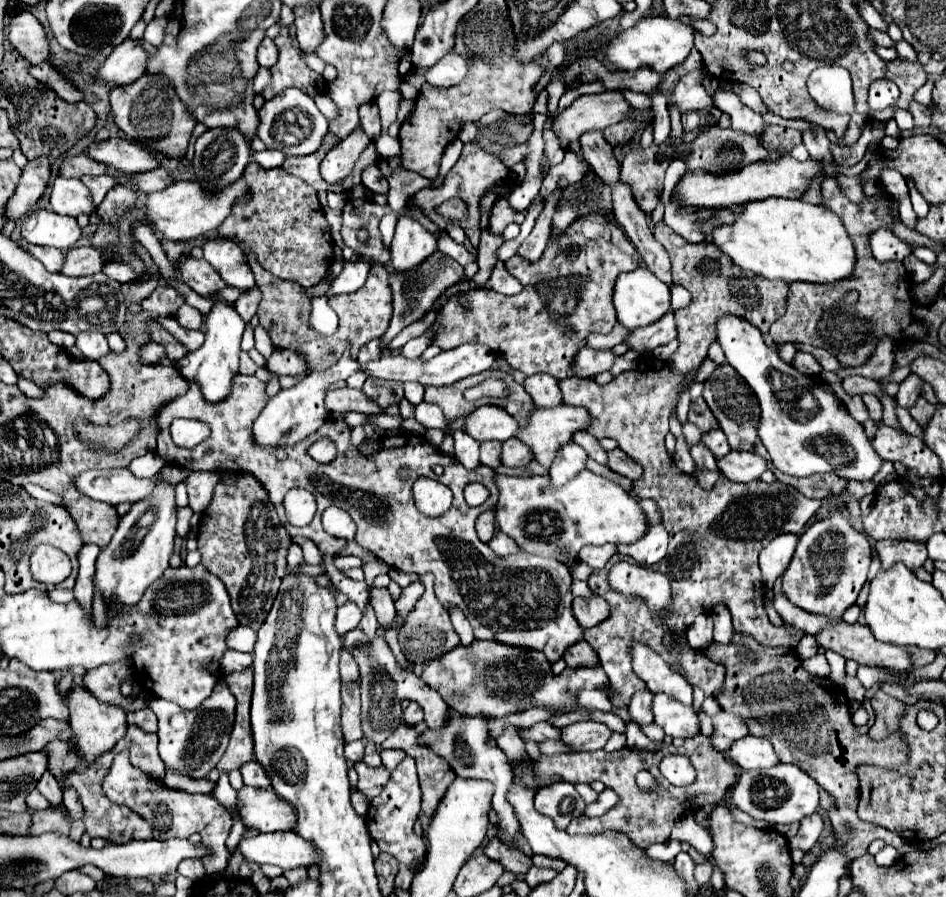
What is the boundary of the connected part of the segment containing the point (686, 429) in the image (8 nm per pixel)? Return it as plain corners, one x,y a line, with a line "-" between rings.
685,422
685,424
683,424
683,434
685,434
685,440
687,440
689,446
691,446
691,442
695,444
695,442
701,440
701,430
699,430
695,424

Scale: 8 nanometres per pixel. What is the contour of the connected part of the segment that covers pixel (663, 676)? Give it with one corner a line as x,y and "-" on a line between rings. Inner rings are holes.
633,642
629,648
633,652
633,672
651,692
665,692
683,704
693,702
693,688
681,674
669,668
661,654
653,652
647,644
641,642

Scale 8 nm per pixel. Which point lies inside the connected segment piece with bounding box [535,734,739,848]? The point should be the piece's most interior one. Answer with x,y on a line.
647,819

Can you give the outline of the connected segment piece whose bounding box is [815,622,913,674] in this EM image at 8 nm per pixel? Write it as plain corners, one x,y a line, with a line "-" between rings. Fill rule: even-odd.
841,622
837,626
827,626
815,638
817,638
817,644
823,646
825,650
833,650
833,652
841,654
843,658
851,658
851,660
855,660
859,664
865,664
865,666
885,668
885,670
895,672
895,674
909,674
913,670
913,660
909,656
909,650
901,648
901,646
893,646
893,644
885,644
885,642
875,640
875,636
873,636
873,632
869,632
867,624

